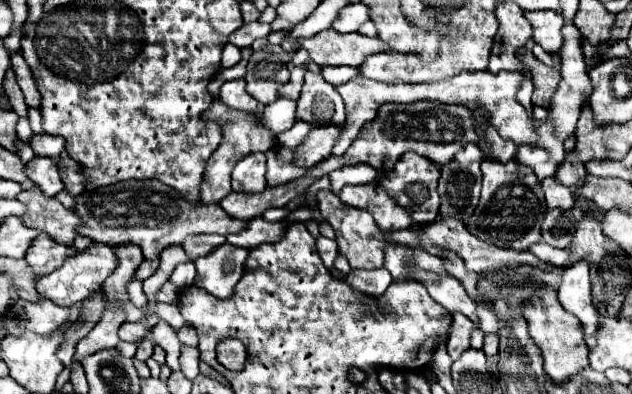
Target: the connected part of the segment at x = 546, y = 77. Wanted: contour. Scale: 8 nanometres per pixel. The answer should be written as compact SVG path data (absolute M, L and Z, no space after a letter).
M521 50L519 52L519 60L523 60L529 66L531 72L531 80L533 80L533 104L535 106L543 106L547 108L551 96L555 94L555 88L559 84L559 68L551 68L541 64L531 50Z

